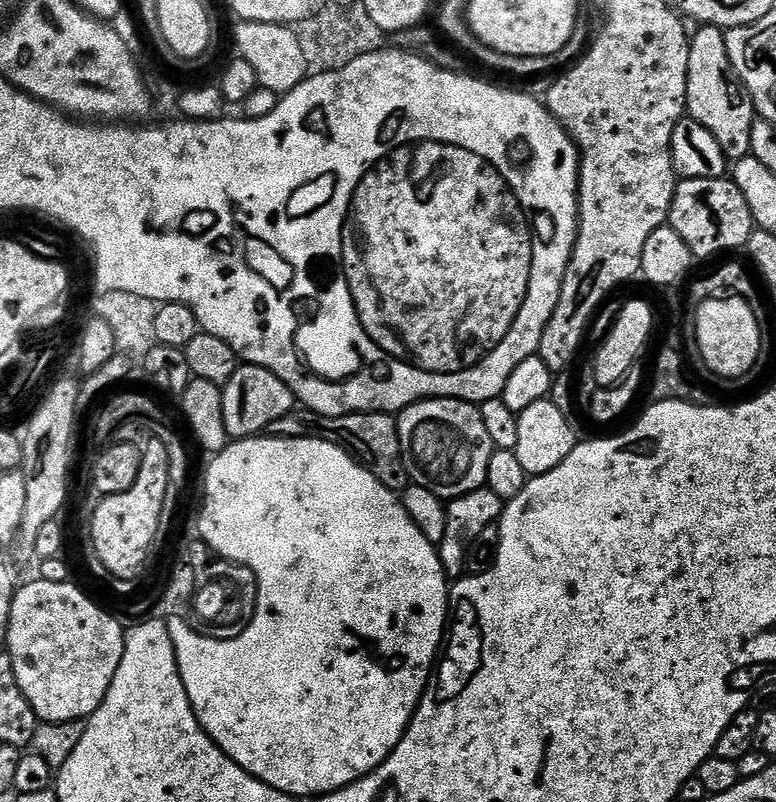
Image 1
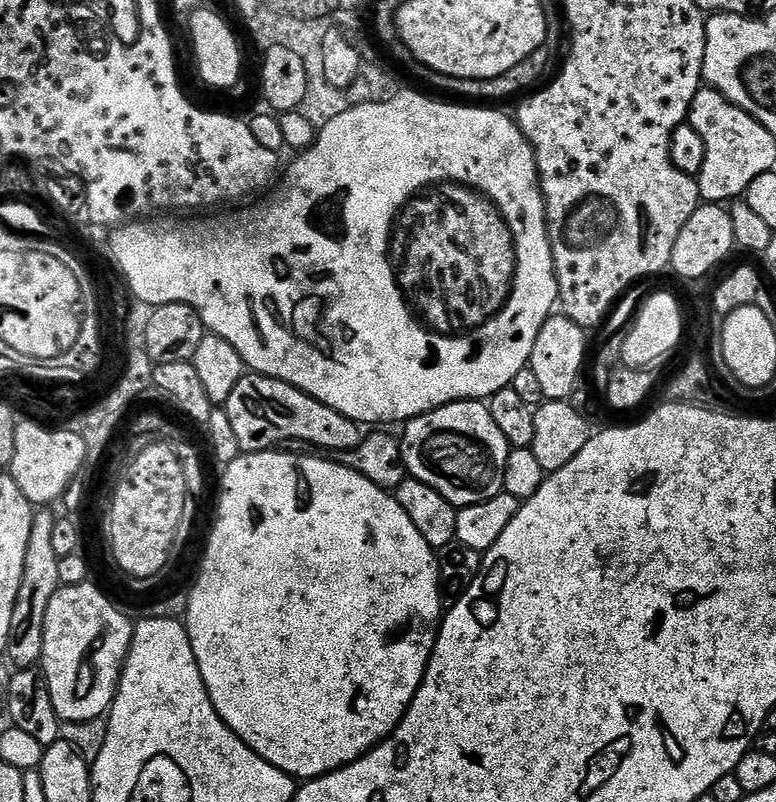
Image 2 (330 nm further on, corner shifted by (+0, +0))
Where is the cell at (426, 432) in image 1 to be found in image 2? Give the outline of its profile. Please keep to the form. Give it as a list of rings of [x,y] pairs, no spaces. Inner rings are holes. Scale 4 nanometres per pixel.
[[[456,400],[453,404],[415,416],[407,421],[403,428],[404,465],[408,467],[409,477],[426,482],[426,486],[434,486],[434,490],[438,490],[442,498],[455,504],[457,509],[470,506],[474,502],[486,502],[486,498],[494,498],[504,491],[506,458],[510,449],[506,438],[502,438],[502,430],[498,430],[487,403],[478,400]]]

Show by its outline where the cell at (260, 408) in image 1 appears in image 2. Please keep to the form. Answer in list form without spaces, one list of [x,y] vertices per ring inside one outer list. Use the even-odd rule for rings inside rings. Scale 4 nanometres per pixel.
[[[245,374],[234,386],[230,398],[223,404],[223,410],[230,418],[230,426],[238,438],[238,446],[241,453],[267,452],[275,449],[287,439],[300,439],[311,445],[313,449],[328,448],[329,453],[341,452],[342,450],[354,450],[362,439],[361,425],[355,420],[346,418],[346,414],[338,414],[330,406],[318,402],[313,396],[307,396],[302,390],[298,390],[293,384],[287,384],[281,380],[275,380],[269,376]]]

